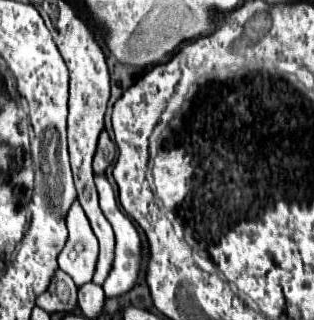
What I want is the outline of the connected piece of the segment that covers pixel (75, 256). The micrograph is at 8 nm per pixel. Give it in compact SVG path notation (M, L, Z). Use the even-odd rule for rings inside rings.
M77 201L67 213L67 227L69 227L69 239L59 255L59 269L65 271L77 287L81 287L93 279L99 245Z

